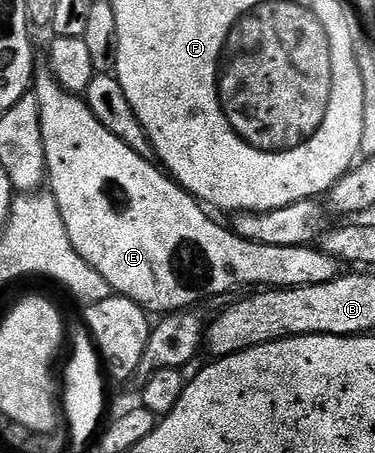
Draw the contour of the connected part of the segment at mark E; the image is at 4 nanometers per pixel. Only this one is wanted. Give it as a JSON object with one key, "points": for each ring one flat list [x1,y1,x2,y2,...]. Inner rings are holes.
{"points":[[49,72,39,73,32,83,32,92,40,104,40,128,44,136,44,156,46,157,46,176,48,179,48,193,54,197,60,208,60,216,64,220,64,228,68,228,68,240,72,240,72,248,80,252,80,256,104,280,108,280,111,291,121,294,124,298,130,298,136,304,154,316,165,316,175,312,185,311,187,308,194,308,201,298,214,298,217,294,226,294,237,286,254,286,250,288,285,288,287,286,307,286,308,284,324,284,328,280,337,278,340,273,340,262,338,259,325,254,317,245,302,245,294,247,277,247,273,244,262,244,253,242,250,239,241,238,232,229,221,226,214,218,209,218,207,207,199,199,187,192,184,187,178,185,169,174,163,172,151,159,142,158,124,140,112,136,96,116,88,108,88,104,79,95,69,93,62,89,54,75]]}

